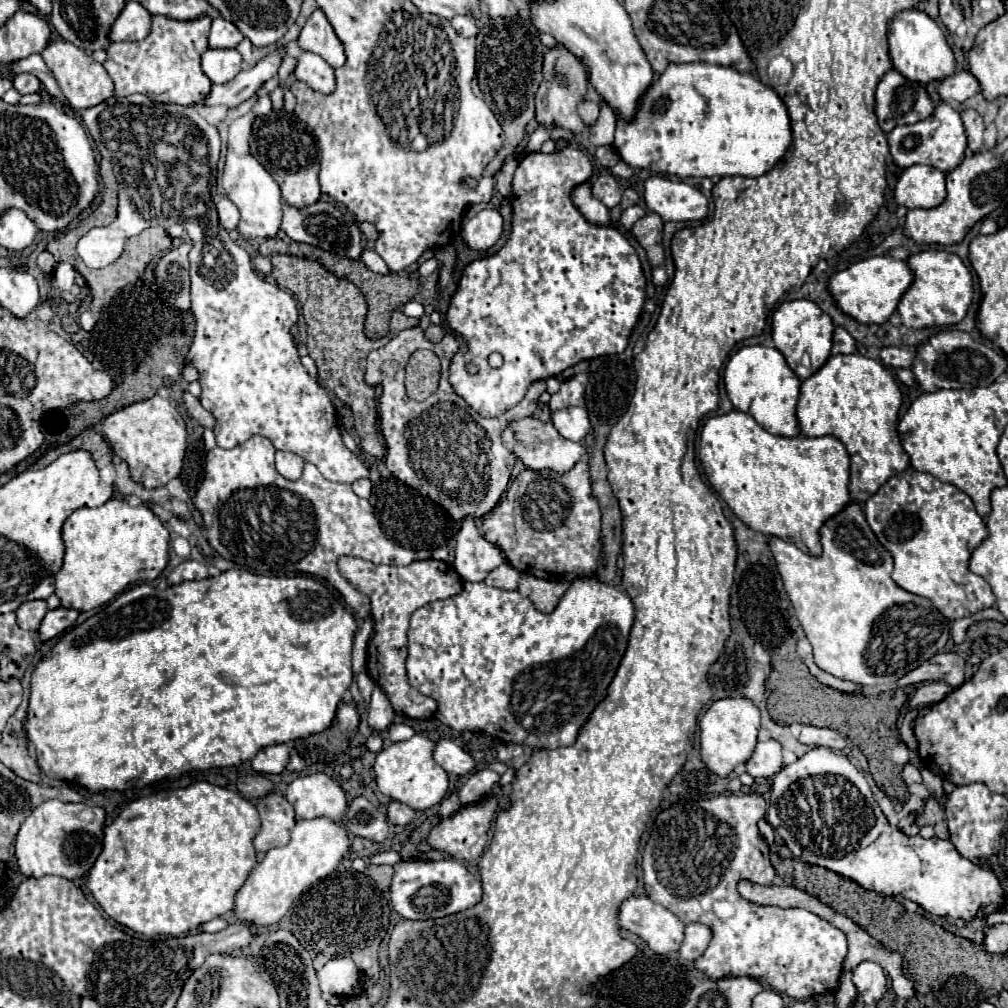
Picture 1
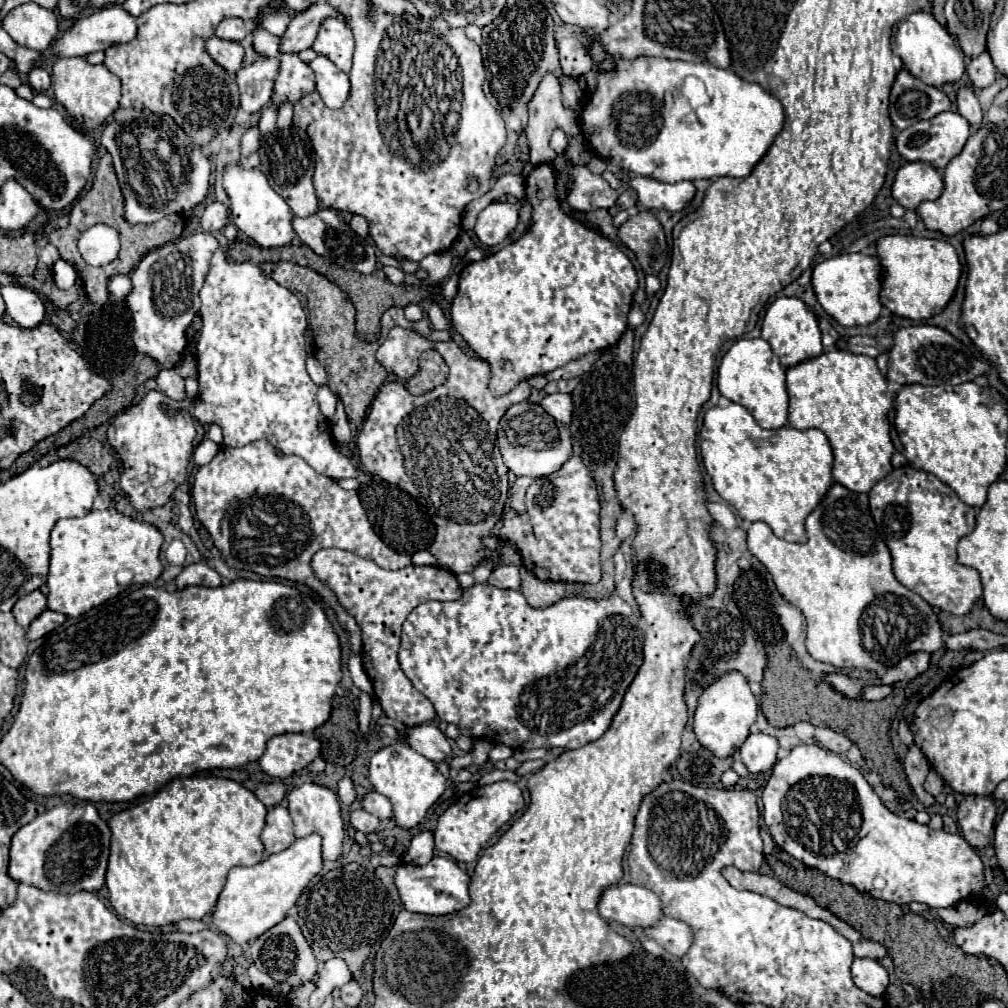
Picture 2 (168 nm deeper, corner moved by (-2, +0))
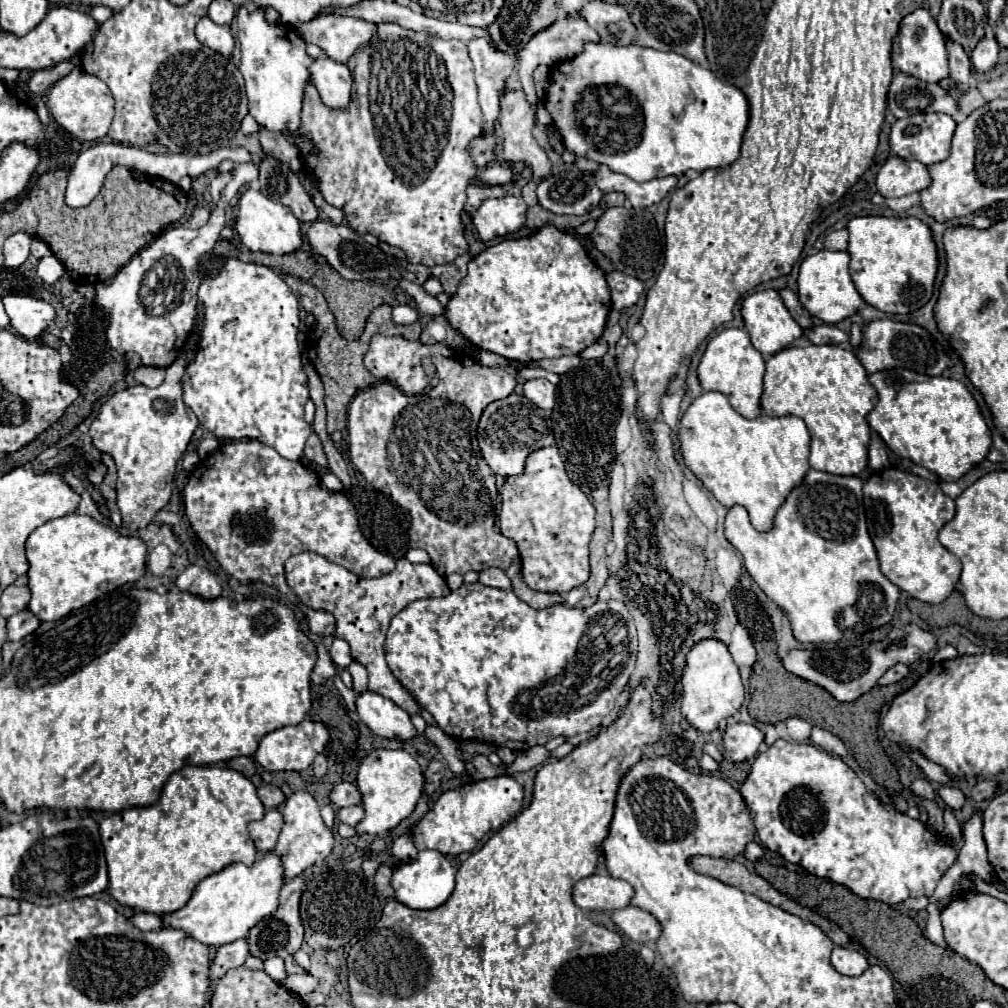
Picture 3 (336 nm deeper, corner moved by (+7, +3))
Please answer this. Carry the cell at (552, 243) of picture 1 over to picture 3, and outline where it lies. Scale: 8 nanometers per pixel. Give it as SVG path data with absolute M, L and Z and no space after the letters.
M544 223L528 239L502 241L474 257L468 263L466 277L458 283L456 293L450 297L444 317L450 327L460 331L482 351L492 351L518 363L530 363L584 351L600 339L610 311L612 297L604 271L588 257L588 251L574 233L560 231L552 223Z

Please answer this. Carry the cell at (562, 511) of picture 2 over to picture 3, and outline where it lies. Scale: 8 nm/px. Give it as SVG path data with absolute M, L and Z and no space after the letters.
M558 447L530 453L524 473L508 477L500 493L500 533L516 541L520 549L526 585L536 591L566 593L586 583L590 577L588 543L594 533L596 511L584 491L568 479Z

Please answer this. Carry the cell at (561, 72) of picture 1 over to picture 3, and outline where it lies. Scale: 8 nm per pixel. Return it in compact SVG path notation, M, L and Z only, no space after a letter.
M510 91L500 99L500 131L502 131L502 139L504 139L504 159L512 161L512 163L524 163L532 169L532 179L528 181L528 185L522 189L522 197L526 201L526 205L536 205L538 203L538 195L536 195L536 187L544 181L550 179L554 175L554 163L548 159L548 155L540 149L536 137L534 137L534 127L538 125L536 119L536 109L532 107L532 103L528 101L524 91Z

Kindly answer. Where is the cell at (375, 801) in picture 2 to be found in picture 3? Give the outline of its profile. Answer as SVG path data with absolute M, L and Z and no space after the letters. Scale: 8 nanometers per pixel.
M338 783L338 785L334 785L330 799L332 799L332 805L338 809L340 807L352 807L352 805L362 803L362 793L352 783Z

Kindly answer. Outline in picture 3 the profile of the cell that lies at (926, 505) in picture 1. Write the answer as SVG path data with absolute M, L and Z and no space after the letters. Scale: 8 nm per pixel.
M890 467L882 471L874 471L866 481L864 481L864 507L866 507L866 517L868 517L868 531L874 541L874 547L878 551L880 559L880 569L882 573L896 585L900 591L908 593L914 599L920 599L924 603L942 603L944 599L950 597L950 593L956 589L962 573L962 563L956 555L948 553L938 541L938 531L952 521L956 515L956 505L954 501L942 493L940 485L930 479L922 479L914 473Z

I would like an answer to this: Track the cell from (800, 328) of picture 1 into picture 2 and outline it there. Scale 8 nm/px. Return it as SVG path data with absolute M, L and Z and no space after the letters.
M781 296L767 306L767 312L765 312L763 324L761 324L761 338L769 342L773 354L781 360L781 364L785 368L789 368L801 360L809 360L809 356L817 356L817 352L823 352L821 330L819 330L815 314L811 314L807 310L807 306L799 298L793 298L793 296L791 298Z

